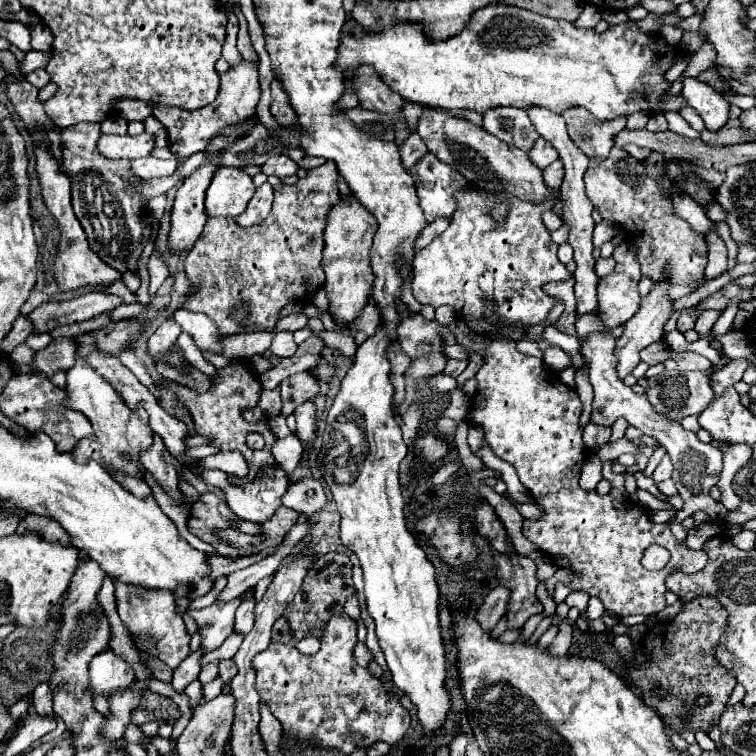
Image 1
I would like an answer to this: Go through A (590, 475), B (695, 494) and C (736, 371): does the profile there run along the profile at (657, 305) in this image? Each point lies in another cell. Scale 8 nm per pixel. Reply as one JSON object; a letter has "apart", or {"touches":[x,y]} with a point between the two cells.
{"A":"apart","B":{"touches":[616,361]},"C":"apart"}

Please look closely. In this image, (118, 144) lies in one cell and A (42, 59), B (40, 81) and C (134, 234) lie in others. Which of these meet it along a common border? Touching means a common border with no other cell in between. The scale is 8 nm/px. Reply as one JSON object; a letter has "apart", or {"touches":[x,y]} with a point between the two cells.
{"A":"apart","B":"apart","C":{"touches":[105,156]}}

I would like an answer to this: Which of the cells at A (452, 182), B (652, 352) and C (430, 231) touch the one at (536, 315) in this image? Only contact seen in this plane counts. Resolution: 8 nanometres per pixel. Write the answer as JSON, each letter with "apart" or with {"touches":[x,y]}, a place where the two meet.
{"A":{"touches":[456,199]},"B":"apart","C":{"touches":[434,237]}}

